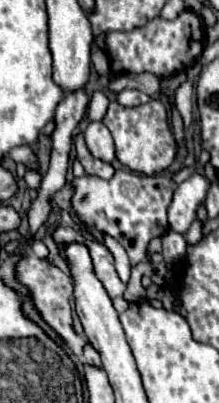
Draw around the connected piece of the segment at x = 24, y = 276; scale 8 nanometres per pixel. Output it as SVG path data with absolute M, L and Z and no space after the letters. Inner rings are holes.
M25 256L19 266L17 266L17 274L19 280L31 290L33 294L33 302L39 308L41 316L45 318L45 322L69 344L69 348L81 356L83 348L89 344L85 334L77 334L73 330L73 318L71 318L71 300L73 300L73 282L67 274L63 274L59 268L55 268L51 262L41 260L37 256Z

